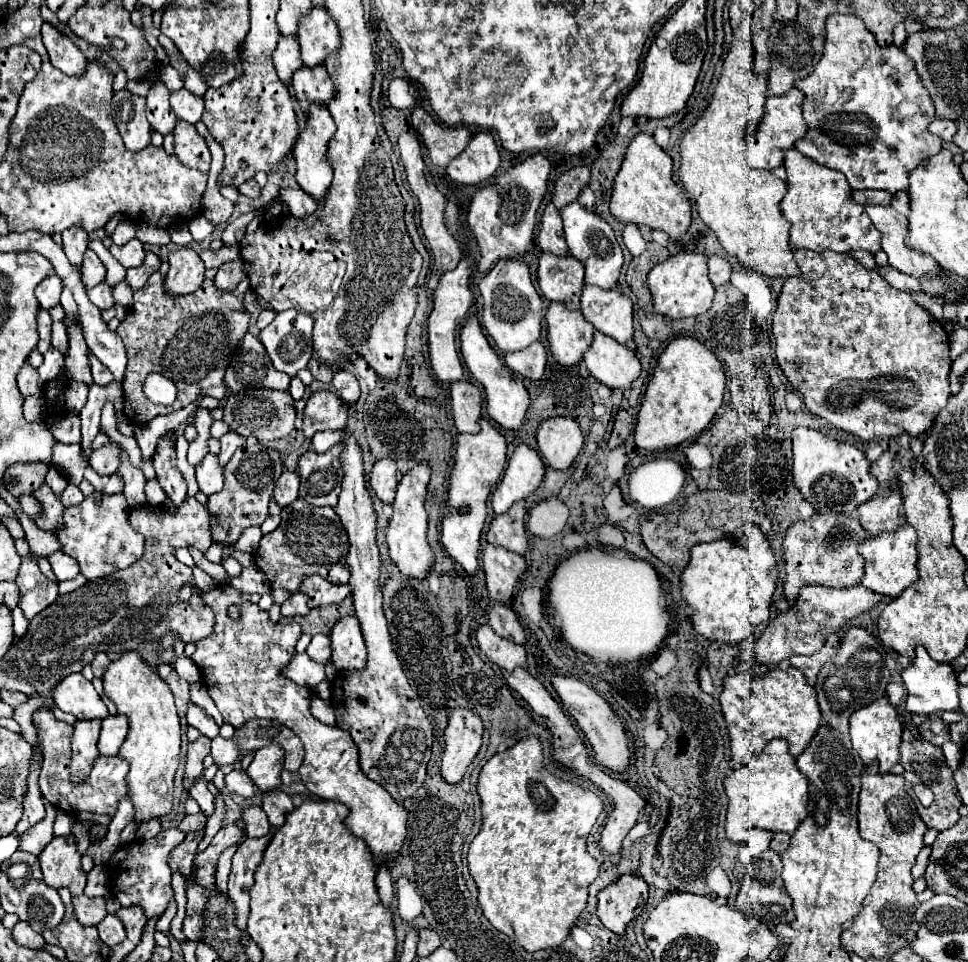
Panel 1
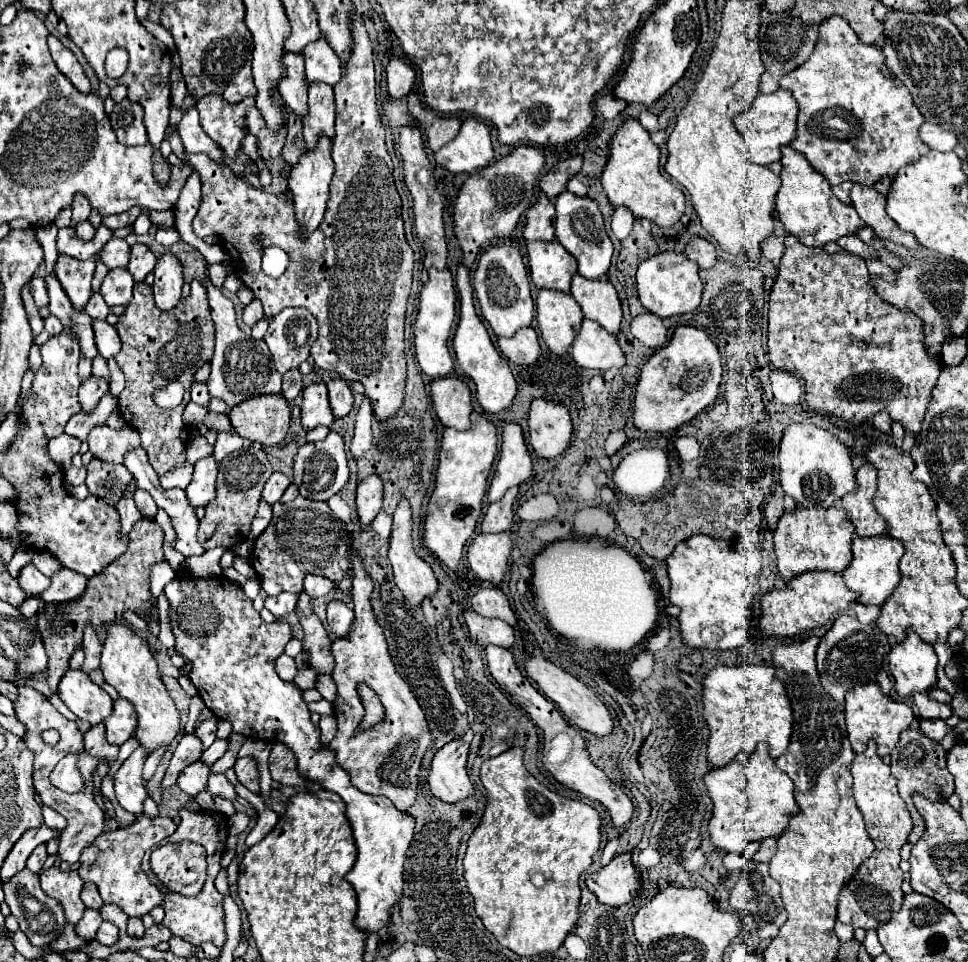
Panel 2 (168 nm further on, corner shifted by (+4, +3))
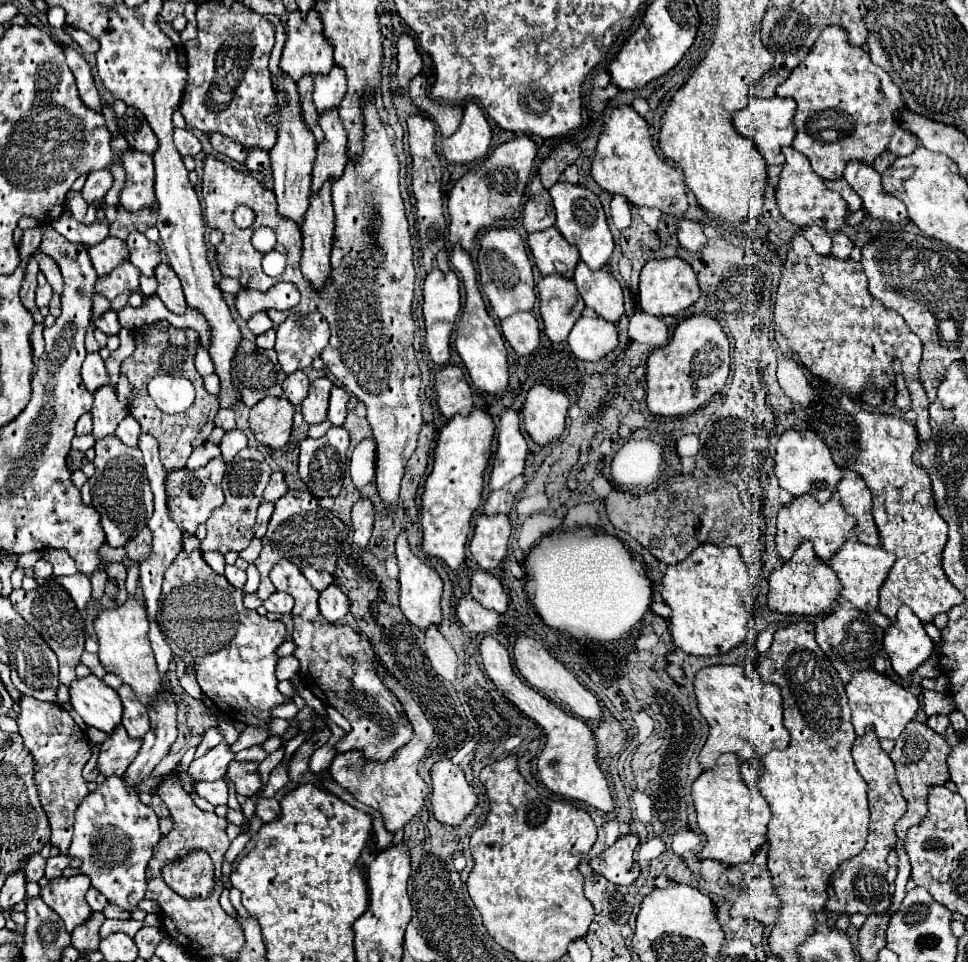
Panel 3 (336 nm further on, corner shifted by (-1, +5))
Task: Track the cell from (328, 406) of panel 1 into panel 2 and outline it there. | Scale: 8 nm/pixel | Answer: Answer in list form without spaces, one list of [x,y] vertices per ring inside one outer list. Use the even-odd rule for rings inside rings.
[[[324,382],[318,384],[310,384],[304,388],[302,394],[302,428],[304,430],[312,430],[320,424],[330,426],[334,422],[334,412],[328,400],[328,388]]]

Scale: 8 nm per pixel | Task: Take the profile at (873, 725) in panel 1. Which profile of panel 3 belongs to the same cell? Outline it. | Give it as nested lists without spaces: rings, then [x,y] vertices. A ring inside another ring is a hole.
[[[873,668],[853,674],[853,678],[845,686],[845,690],[847,690],[849,708],[851,708],[851,716],[853,716],[851,720],[853,720],[857,736],[861,732],[865,732],[867,726],[873,726],[875,734],[881,740],[883,738],[895,740],[905,730],[907,722],[911,722],[915,718],[915,712],[919,710],[919,700],[909,690],[905,690],[901,684],[893,682],[887,674],[879,674]]]

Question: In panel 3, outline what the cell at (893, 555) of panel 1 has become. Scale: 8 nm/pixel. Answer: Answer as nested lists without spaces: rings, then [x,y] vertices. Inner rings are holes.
[[[849,538],[841,550],[837,550],[831,560],[829,568],[837,574],[841,582],[841,596],[851,602],[861,612],[873,612],[879,606],[879,588],[883,586],[895,558],[891,552],[885,552],[881,546],[861,546],[861,542],[853,542]]]

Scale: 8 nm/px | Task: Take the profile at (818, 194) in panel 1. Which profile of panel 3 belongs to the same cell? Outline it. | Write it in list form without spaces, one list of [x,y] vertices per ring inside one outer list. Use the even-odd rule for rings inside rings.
[[[789,146],[789,148],[783,148],[783,156],[785,156],[785,164],[779,174],[779,184],[775,188],[777,206],[779,206],[781,214],[791,224],[797,224],[803,228],[821,226],[825,230],[837,232],[841,226],[845,226],[845,216],[849,214],[845,200],[837,192],[833,192],[825,186],[825,182],[811,170],[809,160],[803,154],[799,154],[797,150],[793,150]]]

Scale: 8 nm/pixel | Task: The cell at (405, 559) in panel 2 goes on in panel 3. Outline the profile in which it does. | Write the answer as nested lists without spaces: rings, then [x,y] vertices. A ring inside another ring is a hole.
[[[405,532],[397,538],[397,564],[399,564],[399,606],[403,610],[403,616],[417,626],[419,630],[427,630],[429,626],[439,626],[441,624],[441,608],[439,608],[439,600],[441,600],[441,592],[443,592],[443,582],[439,578],[439,574],[435,570],[431,570],[429,566],[425,566],[409,548]]]

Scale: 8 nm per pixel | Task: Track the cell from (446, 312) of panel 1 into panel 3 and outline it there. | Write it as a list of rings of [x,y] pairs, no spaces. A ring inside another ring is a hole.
[[[431,270],[425,278],[425,288],[423,288],[423,316],[425,316],[425,342],[429,356],[435,364],[445,366],[449,360],[449,342],[451,342],[451,332],[455,328],[455,320],[461,308],[461,294],[459,294],[459,278],[455,276],[453,270],[443,274],[441,270]]]

